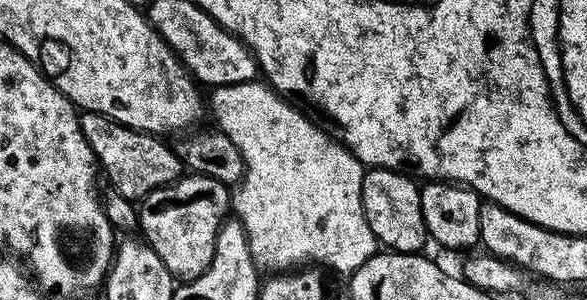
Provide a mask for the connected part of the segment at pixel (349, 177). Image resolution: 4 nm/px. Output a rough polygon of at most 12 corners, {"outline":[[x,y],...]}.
{"outline":[[269,83],[208,96],[259,269],[379,251],[367,169]]}

